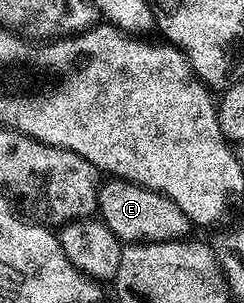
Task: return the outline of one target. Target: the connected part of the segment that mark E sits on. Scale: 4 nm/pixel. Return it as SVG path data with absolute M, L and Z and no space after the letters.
M109 179L97 190L97 213L122 243L179 241L190 236L191 222L171 199L142 185L131 185L120 179Z

